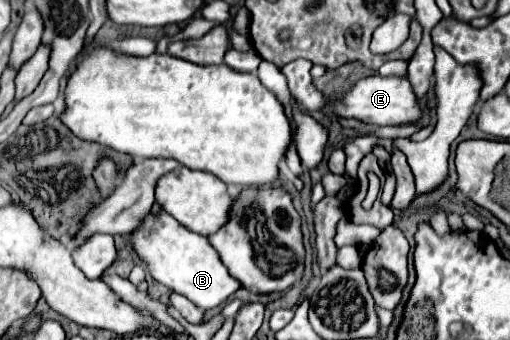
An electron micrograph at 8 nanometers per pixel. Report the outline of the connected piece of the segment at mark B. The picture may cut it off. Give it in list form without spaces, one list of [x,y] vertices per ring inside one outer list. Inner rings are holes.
[[[160,212],[158,216],[150,214],[142,228],[136,230],[130,238],[136,254],[146,262],[150,274],[174,292],[192,300],[200,310],[210,310],[224,304],[228,296],[242,288],[236,278],[230,278],[226,266],[222,266],[222,260],[210,246],[208,238],[190,232],[166,212]]]

